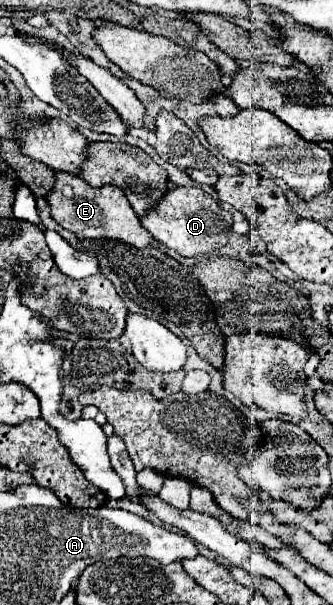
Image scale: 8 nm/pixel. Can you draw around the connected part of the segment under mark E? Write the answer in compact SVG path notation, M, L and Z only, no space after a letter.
M56 173L56 183L52 193L48 195L48 205L52 209L52 219L80 239L116 239L136 249L144 249L154 243L152 235L148 235L148 231L142 227L138 215L134 213L120 187L104 185L96 189L76 175Z

